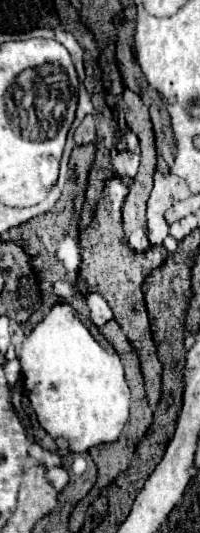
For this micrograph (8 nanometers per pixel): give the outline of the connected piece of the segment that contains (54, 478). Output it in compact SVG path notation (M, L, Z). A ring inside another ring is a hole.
M53 467L53 469L49 469L49 471L45 473L45 477L47 477L47 481L49 481L57 491L61 491L61 489L67 485L67 481L69 481L69 475L67 475L67 471L65 471L63 467Z

